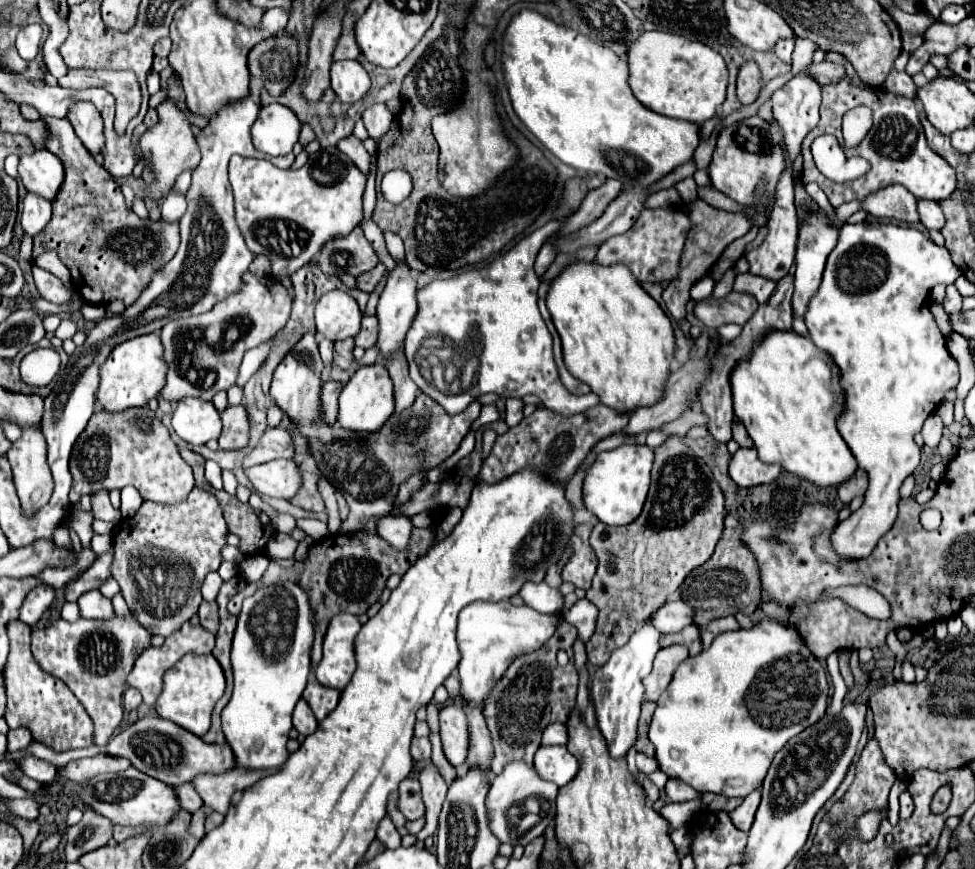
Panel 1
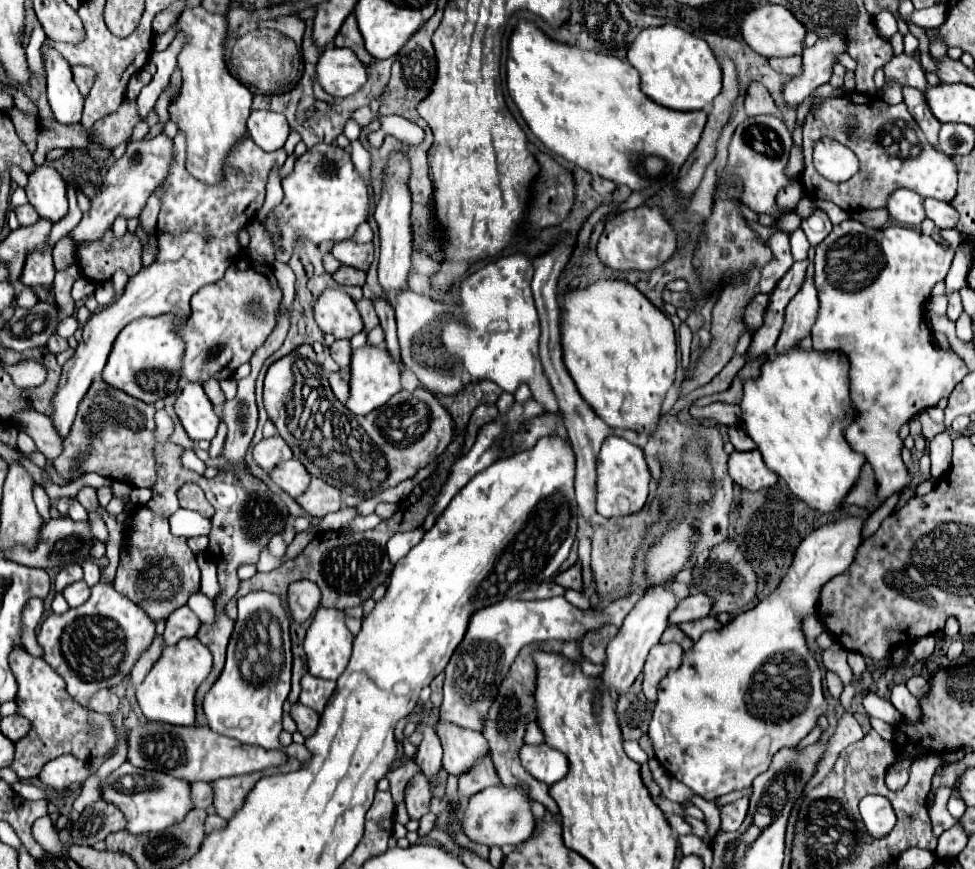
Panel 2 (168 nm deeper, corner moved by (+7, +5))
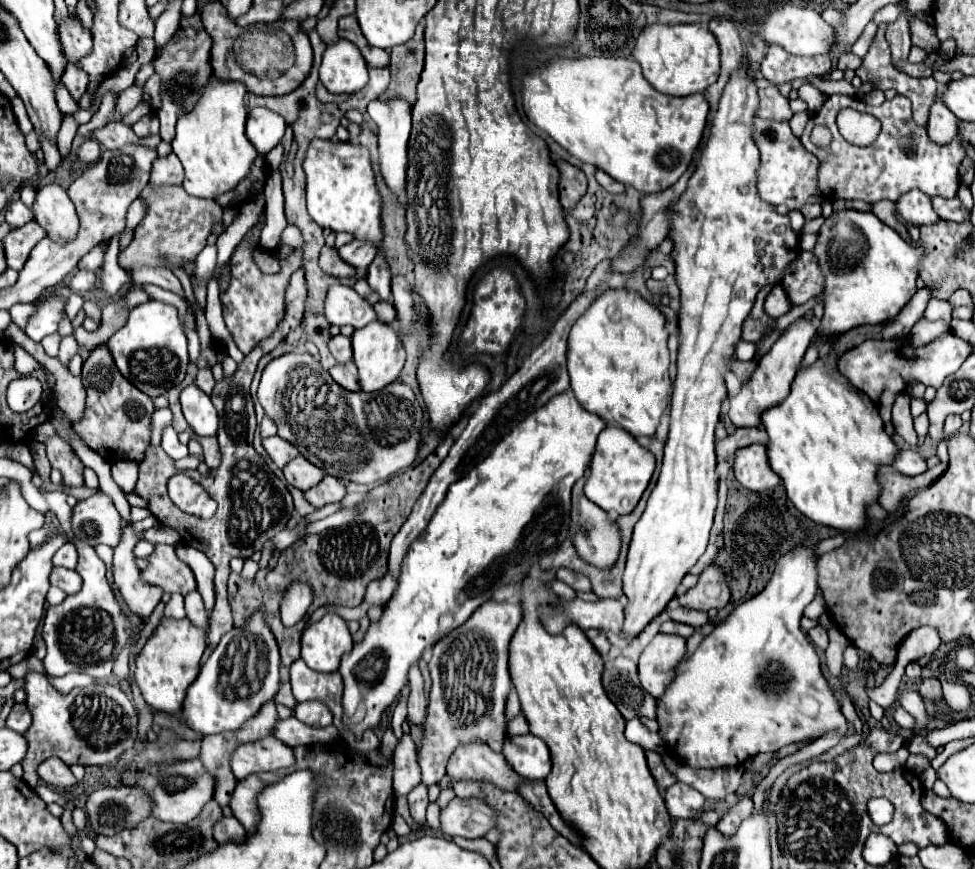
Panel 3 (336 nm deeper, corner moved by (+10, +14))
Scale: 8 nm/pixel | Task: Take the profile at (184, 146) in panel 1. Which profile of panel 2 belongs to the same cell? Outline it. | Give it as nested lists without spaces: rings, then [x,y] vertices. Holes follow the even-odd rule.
[[[158,134],[146,142],[130,142],[124,156],[120,156],[104,176],[102,184],[98,186],[96,194],[90,198],[90,210],[82,216],[80,224],[70,232],[74,248],[84,242],[100,240],[106,230],[112,228],[118,216],[130,220],[140,214],[148,196],[156,190],[156,186],[166,178],[168,166],[172,162],[172,140],[166,134]]]

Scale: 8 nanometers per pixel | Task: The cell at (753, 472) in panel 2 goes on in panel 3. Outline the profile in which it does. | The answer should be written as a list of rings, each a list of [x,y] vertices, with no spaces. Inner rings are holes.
[[[749,445],[735,453],[735,479],[751,491],[767,491],[779,483],[777,473],[765,461],[765,445]]]

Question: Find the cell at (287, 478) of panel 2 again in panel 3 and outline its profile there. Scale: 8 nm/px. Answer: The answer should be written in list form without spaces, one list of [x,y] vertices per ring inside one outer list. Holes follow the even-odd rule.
[[[299,455],[299,457],[291,459],[291,461],[283,467],[283,475],[285,475],[285,479],[287,479],[293,487],[297,487],[297,489],[301,489],[301,491],[307,491],[309,487],[317,485],[317,481],[321,481],[323,471],[317,469],[313,463],[309,463],[305,457]]]

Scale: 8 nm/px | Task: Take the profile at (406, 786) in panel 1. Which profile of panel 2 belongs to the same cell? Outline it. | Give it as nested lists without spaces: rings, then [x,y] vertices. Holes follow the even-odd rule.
[[[416,774],[412,778],[412,784],[406,788],[406,800],[404,800],[412,820],[420,820],[424,814],[428,814],[430,798],[432,798],[432,792],[430,792],[428,780],[422,774]]]

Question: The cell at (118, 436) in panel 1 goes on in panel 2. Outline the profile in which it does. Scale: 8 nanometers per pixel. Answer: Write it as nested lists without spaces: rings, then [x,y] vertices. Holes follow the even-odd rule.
[[[96,378],[78,406],[78,414],[68,438],[64,438],[64,452],[54,462],[56,470],[70,480],[70,468],[80,466],[84,472],[96,472],[110,480],[130,480],[126,484],[136,488],[150,488],[156,482],[156,462],[152,456],[156,444],[154,412],[154,406],[144,404],[122,390],[116,390],[114,386],[108,386],[102,378]],[[94,418],[102,420],[96,422]],[[110,422],[114,424],[114,432],[102,436],[102,426]]]

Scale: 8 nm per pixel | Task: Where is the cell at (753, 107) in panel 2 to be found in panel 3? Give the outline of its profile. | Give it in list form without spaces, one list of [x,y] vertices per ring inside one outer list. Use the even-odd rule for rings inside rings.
[[[775,85],[759,89],[757,115],[763,119],[777,119],[777,121],[789,121],[793,117],[789,109],[789,99],[783,97]]]

